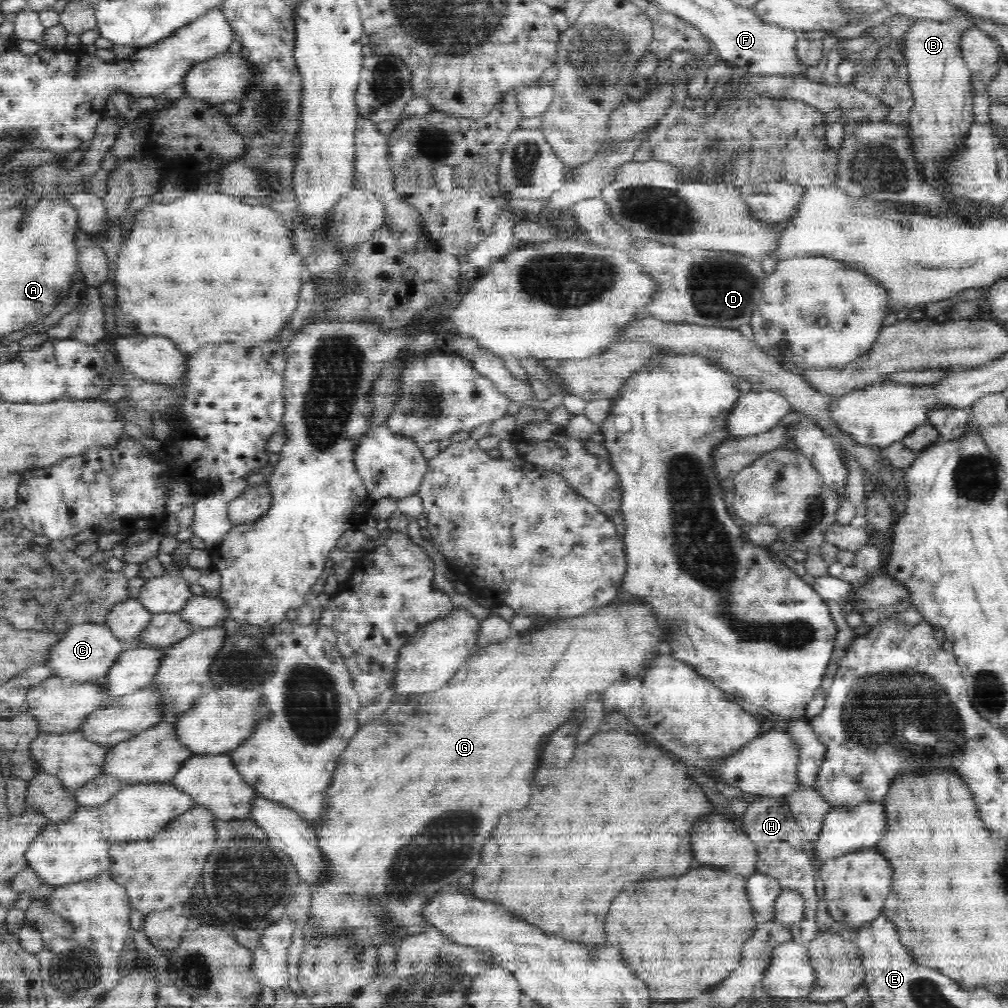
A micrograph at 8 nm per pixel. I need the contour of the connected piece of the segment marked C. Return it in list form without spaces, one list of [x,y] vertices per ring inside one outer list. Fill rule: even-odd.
[[[86,622],[78,624],[65,633],[65,637],[53,648],[49,664],[57,668],[58,676],[66,676],[78,681],[103,680],[120,655],[134,644],[114,636],[110,626]]]

